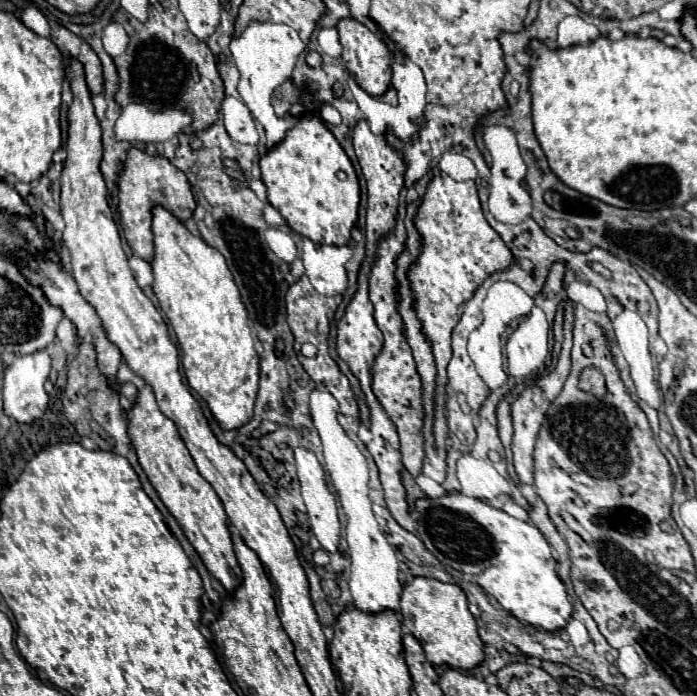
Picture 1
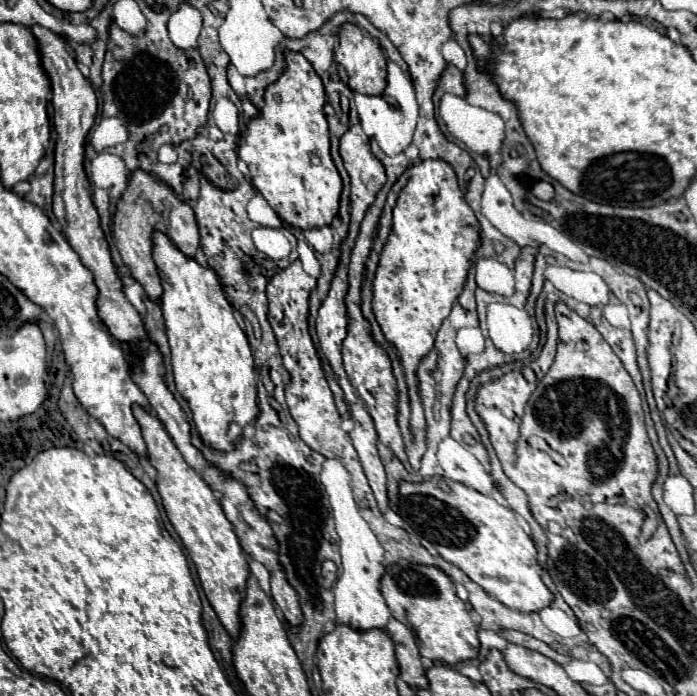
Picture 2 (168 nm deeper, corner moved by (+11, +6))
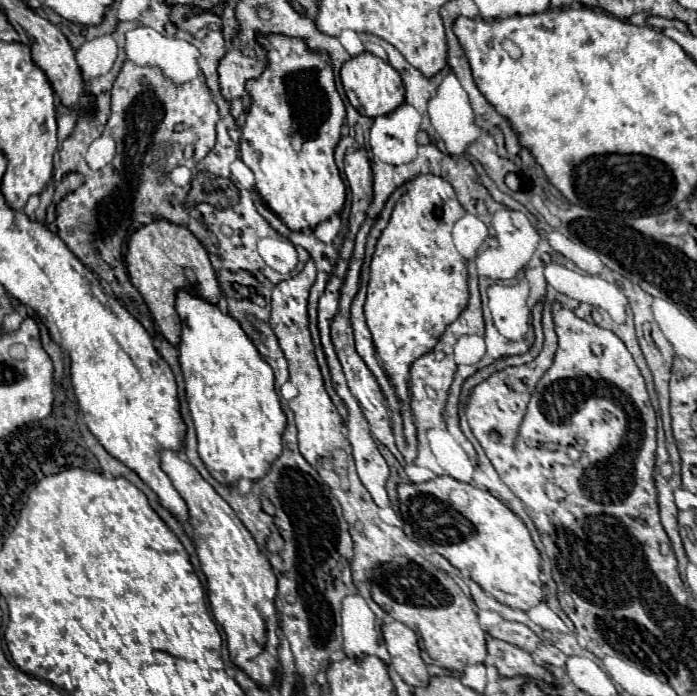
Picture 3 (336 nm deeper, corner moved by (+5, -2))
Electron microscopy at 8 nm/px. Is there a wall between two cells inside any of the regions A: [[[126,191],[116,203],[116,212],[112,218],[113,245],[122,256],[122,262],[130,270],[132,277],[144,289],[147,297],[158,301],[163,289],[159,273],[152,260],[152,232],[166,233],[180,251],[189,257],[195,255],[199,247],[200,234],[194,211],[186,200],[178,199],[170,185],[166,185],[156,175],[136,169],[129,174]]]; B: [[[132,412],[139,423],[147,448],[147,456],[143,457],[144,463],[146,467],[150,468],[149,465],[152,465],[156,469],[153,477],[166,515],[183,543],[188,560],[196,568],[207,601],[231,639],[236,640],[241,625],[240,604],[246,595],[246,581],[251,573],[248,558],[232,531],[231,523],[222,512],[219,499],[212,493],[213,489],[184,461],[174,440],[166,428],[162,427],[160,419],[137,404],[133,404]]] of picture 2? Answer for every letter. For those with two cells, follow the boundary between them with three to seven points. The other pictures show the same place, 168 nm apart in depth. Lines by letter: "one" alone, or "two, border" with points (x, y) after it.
A: one
B: one

